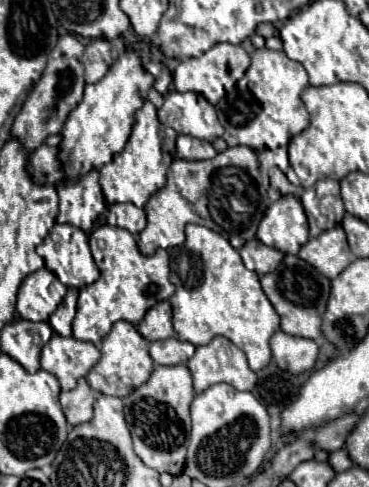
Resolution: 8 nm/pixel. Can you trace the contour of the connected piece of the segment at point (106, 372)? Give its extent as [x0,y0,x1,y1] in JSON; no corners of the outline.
[86,320,154,396]

